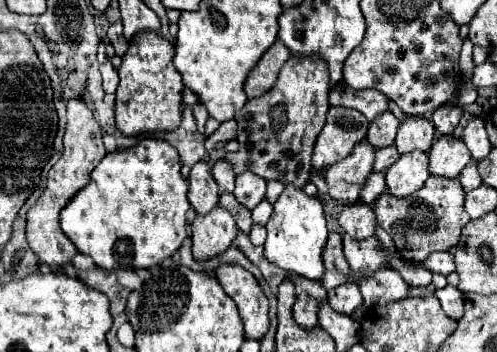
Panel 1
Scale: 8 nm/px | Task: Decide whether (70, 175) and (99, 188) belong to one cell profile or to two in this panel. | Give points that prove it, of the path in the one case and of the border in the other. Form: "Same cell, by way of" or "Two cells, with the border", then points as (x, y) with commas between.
Two cells, with the border (78, 251), (77, 247), (65, 236), (61, 228), (60, 213), (69, 203), (69, 200), (79, 190), (87, 186), (91, 181), (91, 172), (108, 153)

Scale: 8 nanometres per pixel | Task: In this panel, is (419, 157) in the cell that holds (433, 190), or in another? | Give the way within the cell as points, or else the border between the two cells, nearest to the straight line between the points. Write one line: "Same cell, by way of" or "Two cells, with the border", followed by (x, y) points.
Two cells, with the border (386, 191), (398, 199), (407, 199), (423, 188), (430, 175)

